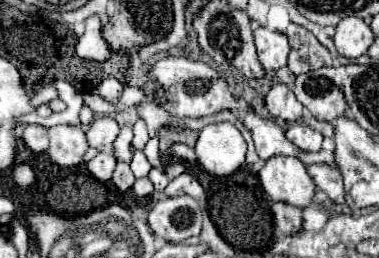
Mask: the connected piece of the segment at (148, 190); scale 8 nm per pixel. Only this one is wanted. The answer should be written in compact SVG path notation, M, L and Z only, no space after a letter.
M139 178L135 184L133 184L133 192L139 197L146 197L149 194L153 194L153 184L149 178Z

